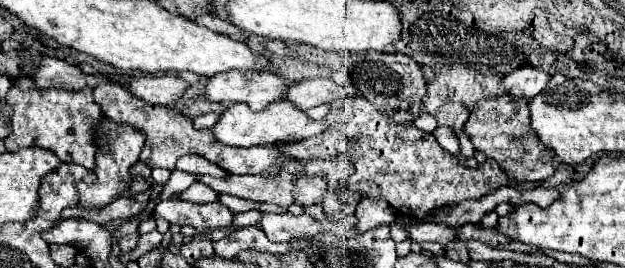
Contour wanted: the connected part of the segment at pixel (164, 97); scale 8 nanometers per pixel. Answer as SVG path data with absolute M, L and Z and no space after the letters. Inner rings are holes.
M160 74L160 76L128 76L128 82L124 84L136 98L148 102L148 104L170 104L176 102L188 84L180 80L174 74Z

